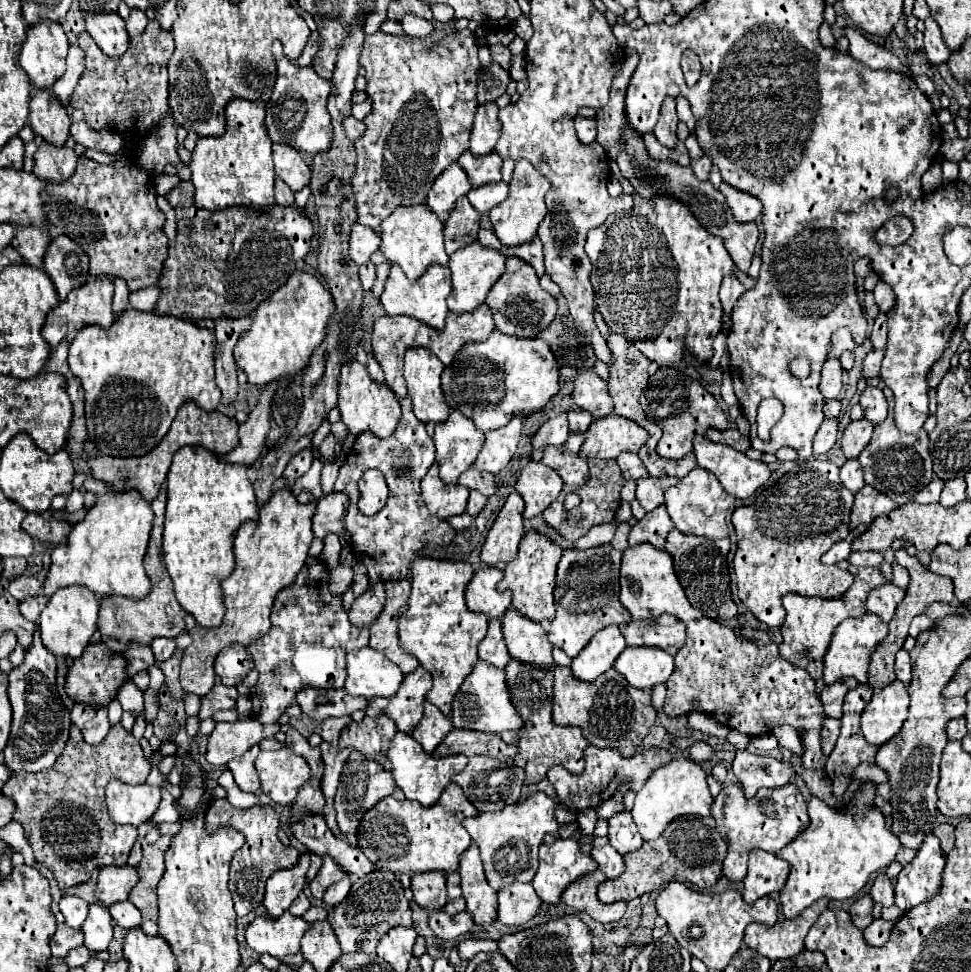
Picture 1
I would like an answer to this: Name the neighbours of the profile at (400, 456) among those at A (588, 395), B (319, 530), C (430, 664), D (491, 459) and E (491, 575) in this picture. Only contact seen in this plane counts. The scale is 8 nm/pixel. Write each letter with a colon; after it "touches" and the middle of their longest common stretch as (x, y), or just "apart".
A: apart
B: touches (347, 506)
C: touches (411, 566)
D: apart
E: apart

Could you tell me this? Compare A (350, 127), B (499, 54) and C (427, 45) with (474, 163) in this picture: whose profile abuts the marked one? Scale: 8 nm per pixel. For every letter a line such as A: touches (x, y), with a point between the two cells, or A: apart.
A: apart
B: apart
C: touches (461, 154)

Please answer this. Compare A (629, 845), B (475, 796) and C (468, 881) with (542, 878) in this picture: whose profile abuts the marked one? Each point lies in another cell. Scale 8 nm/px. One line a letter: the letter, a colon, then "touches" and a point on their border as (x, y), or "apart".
A: apart
B: apart
C: apart

